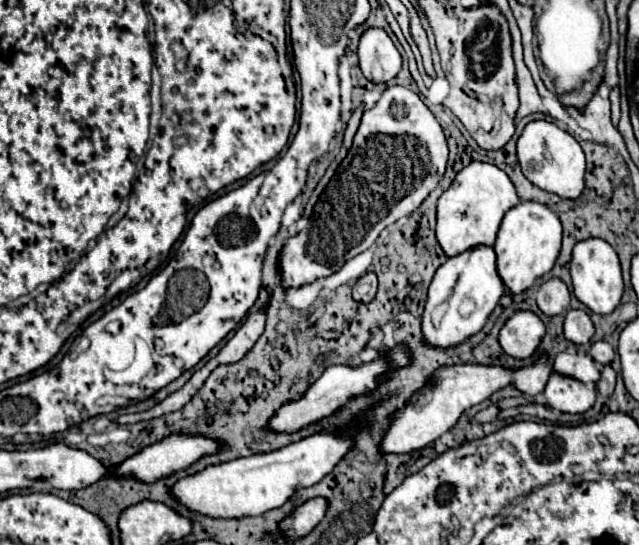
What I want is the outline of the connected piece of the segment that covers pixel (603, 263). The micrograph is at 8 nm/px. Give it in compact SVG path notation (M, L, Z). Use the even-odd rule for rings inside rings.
M587 238L575 244L571 260L571 280L573 280L573 294L597 314L611 314L621 302L623 278L619 258L615 248L603 238Z

